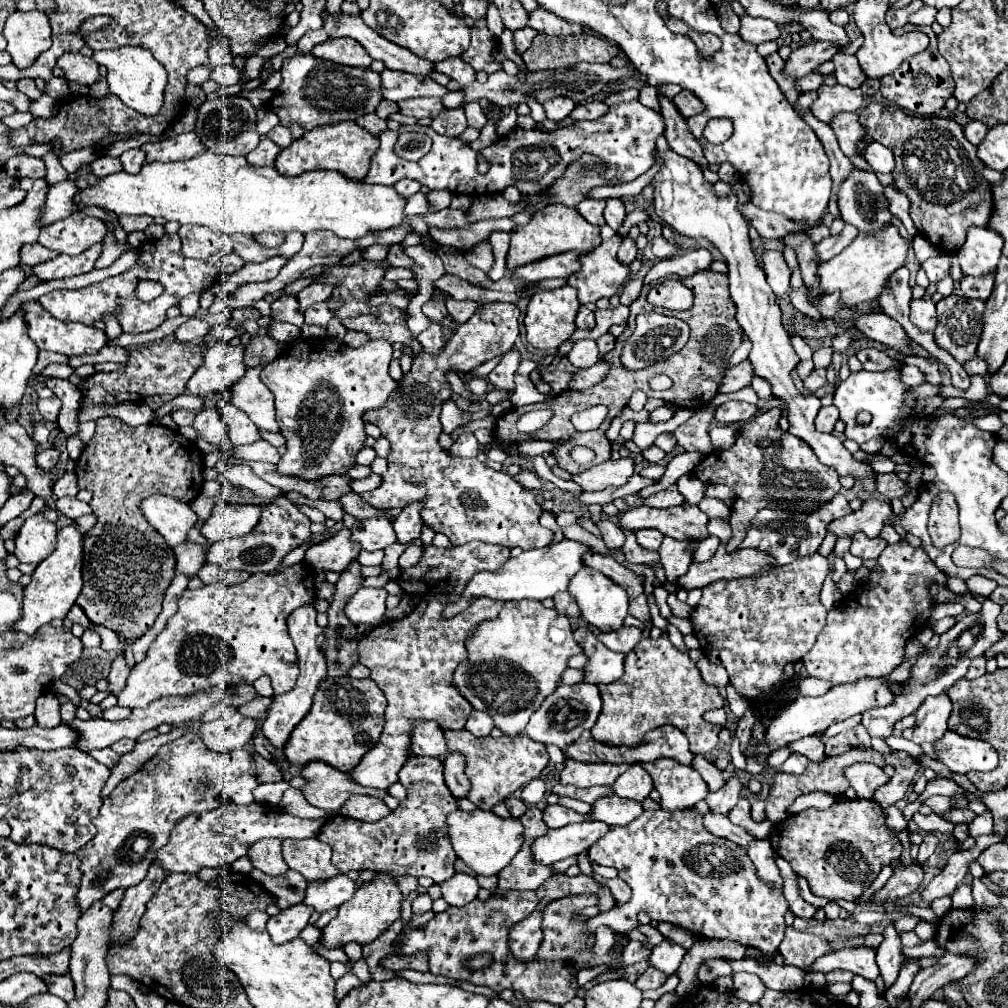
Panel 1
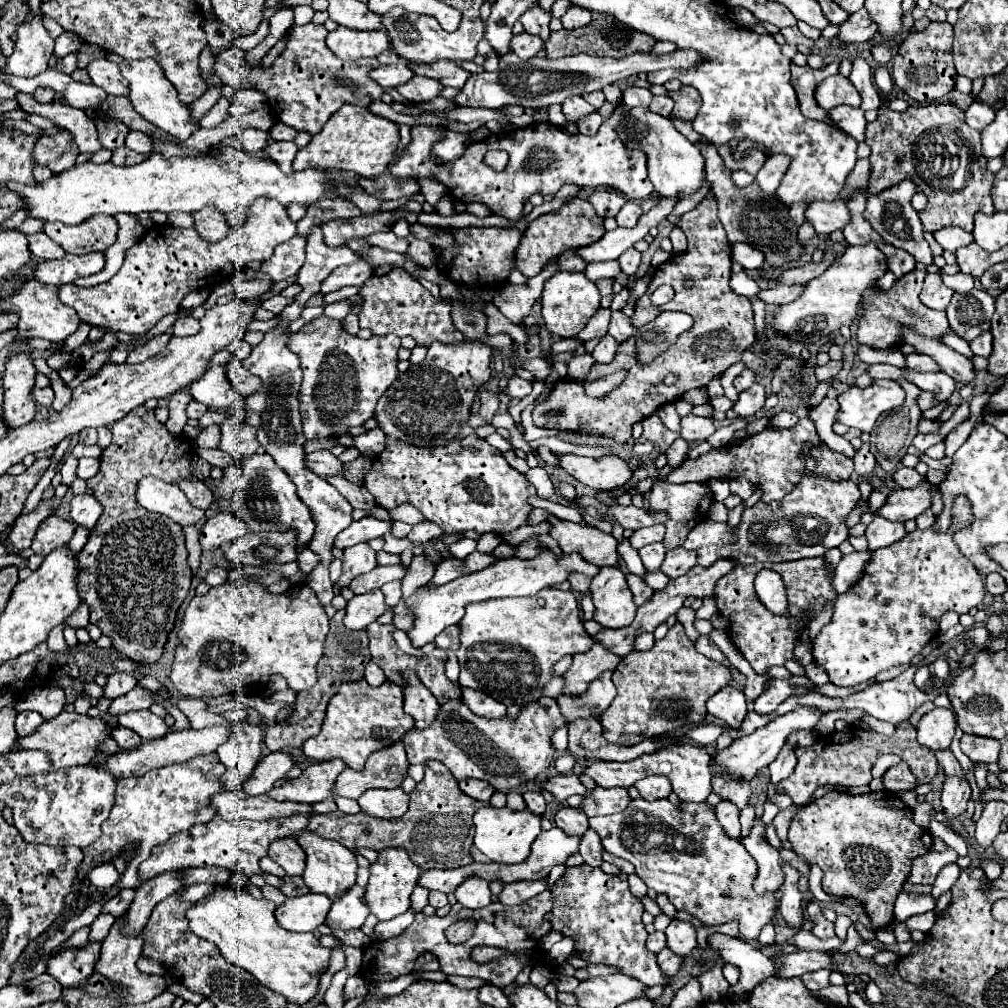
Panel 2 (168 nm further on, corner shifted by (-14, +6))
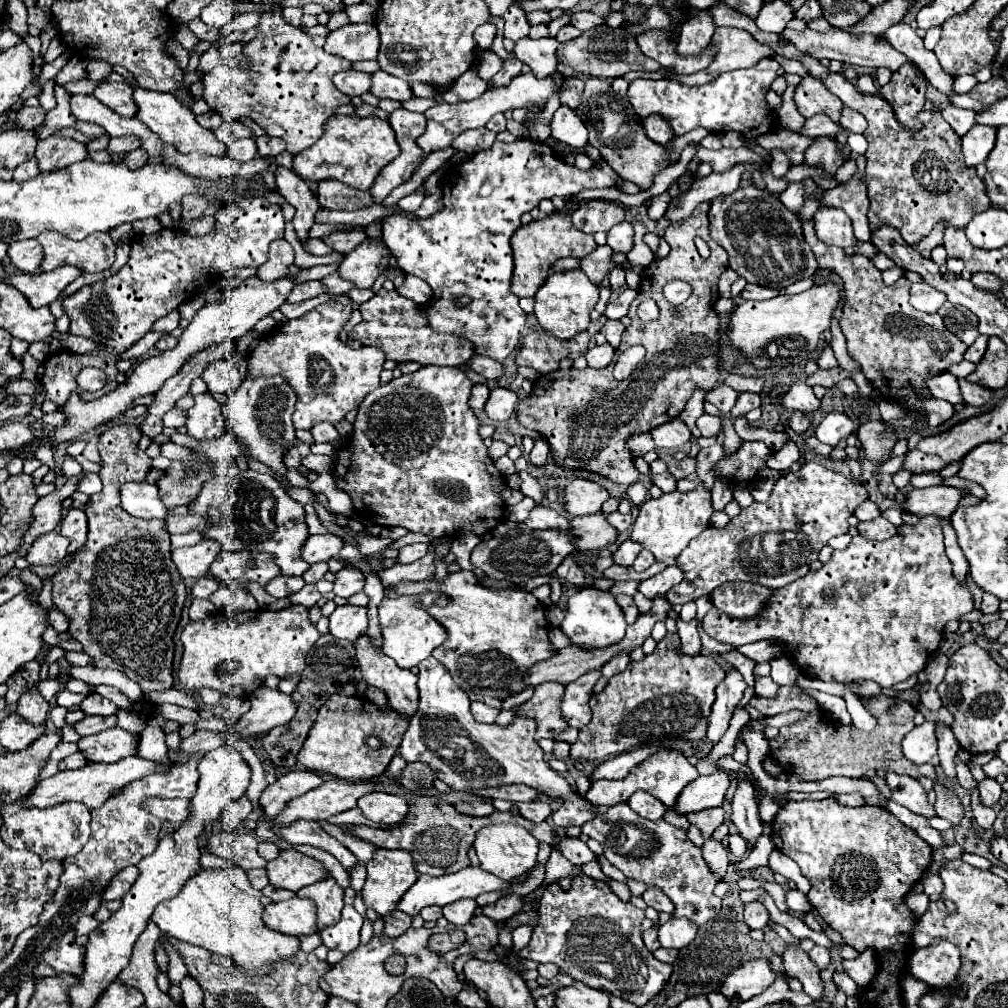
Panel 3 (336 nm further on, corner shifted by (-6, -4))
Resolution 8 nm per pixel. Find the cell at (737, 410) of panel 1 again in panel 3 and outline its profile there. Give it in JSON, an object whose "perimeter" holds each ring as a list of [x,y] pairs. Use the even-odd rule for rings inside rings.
{"perimeter":[[[742,392],[732,408],[732,416],[738,418],[738,416],[746,416],[746,412],[750,412],[752,408],[758,408],[760,406],[760,394],[752,394],[752,392]]]}

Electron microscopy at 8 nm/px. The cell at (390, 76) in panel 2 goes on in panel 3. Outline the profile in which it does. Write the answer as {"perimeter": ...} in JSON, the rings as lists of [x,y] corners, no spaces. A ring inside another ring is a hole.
{"perimeter":[[[346,70],[346,72],[340,72],[334,76],[334,84],[338,86],[338,90],[342,90],[348,96],[362,96],[362,94],[370,92],[372,74]]]}

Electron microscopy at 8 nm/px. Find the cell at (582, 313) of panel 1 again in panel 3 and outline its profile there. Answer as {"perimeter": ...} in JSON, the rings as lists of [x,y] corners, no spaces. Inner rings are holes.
{"perimeter":[[[584,330],[574,338],[562,342],[546,332],[532,332],[524,338],[520,352],[516,354],[518,366],[534,366],[540,374],[550,374],[558,370],[558,362],[566,356],[586,352],[590,344],[590,332]]]}

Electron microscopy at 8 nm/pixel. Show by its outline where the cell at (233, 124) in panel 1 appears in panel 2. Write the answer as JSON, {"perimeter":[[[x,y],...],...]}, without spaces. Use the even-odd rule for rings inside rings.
{"perimeter":[[[246,130],[240,134],[240,140],[242,140],[246,152],[258,152],[258,150],[266,148],[268,134],[262,130]]]}

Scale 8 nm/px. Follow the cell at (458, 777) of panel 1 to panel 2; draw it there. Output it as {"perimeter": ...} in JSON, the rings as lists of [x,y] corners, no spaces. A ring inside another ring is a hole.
{"perimeter":[[[470,778],[460,782],[460,790],[462,790],[464,794],[468,794],[470,798],[482,800],[482,802],[488,802],[490,796],[494,794],[494,788],[490,788],[490,784],[486,784],[486,782],[482,782],[482,780],[470,780]]]}

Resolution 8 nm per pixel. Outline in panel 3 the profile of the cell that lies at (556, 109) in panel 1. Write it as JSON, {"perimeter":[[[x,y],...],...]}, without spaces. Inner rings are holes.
{"perimeter":[[[560,106],[550,122],[552,136],[556,140],[562,140],[574,148],[584,148],[588,142],[588,128],[584,126],[584,120],[580,114],[568,106]]]}

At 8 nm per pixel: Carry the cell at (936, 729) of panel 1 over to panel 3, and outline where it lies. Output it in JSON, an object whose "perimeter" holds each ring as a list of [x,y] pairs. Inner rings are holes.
{"perimeter":[[[924,722],[922,726],[914,726],[902,740],[902,752],[914,764],[938,766],[936,724]]]}

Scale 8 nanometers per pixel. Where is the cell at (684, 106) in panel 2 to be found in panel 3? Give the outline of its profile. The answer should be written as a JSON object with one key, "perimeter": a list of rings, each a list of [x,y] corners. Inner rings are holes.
{"perimeter":[[[650,114],[648,118],[642,120],[642,124],[646,128],[648,138],[654,140],[654,142],[666,144],[666,142],[670,142],[674,138],[674,130],[670,130],[668,120],[664,116],[660,116],[660,114]]]}

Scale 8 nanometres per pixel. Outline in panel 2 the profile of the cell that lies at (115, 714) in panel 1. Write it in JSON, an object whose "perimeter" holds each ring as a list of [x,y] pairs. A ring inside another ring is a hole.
{"perimeter":[[[138,710],[138,712],[126,712],[118,716],[118,724],[126,726],[134,732],[138,732],[144,740],[156,740],[162,738],[170,728],[164,722],[164,718],[152,714],[150,710]]]}

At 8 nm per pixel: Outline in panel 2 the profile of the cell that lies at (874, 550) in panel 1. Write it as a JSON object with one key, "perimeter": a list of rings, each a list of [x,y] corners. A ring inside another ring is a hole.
{"perimeter":[[[876,516],[868,524],[868,528],[866,528],[866,538],[868,538],[870,550],[876,550],[876,548],[882,548],[882,546],[894,544],[900,538],[904,538],[904,534],[906,534],[904,524],[882,520],[882,516]]]}

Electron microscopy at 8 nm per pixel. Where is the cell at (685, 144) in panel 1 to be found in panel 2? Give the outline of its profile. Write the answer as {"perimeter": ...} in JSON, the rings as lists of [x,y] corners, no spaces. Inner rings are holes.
{"perimeter":[[[704,146],[702,156],[706,160],[706,180],[710,180],[710,190],[718,202],[718,218],[728,234],[730,244],[746,242],[760,250],[764,254],[766,268],[784,268],[790,262],[796,262],[804,254],[806,246],[798,240],[798,226],[790,218],[788,208],[778,204],[774,196],[764,196],[756,182],[748,188],[736,188],[732,182],[732,172],[724,168],[724,162],[714,146]]]}

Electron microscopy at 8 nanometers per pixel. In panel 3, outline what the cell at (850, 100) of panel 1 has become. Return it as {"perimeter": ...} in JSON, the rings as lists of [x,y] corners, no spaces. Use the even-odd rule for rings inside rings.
{"perimeter":[[[806,76],[798,88],[796,88],[796,94],[794,94],[794,102],[798,106],[798,112],[804,116],[804,118],[810,118],[814,114],[828,114],[834,122],[840,120],[840,114],[842,114],[842,100],[838,96],[834,96],[822,80],[818,78],[812,78],[812,76]]]}

